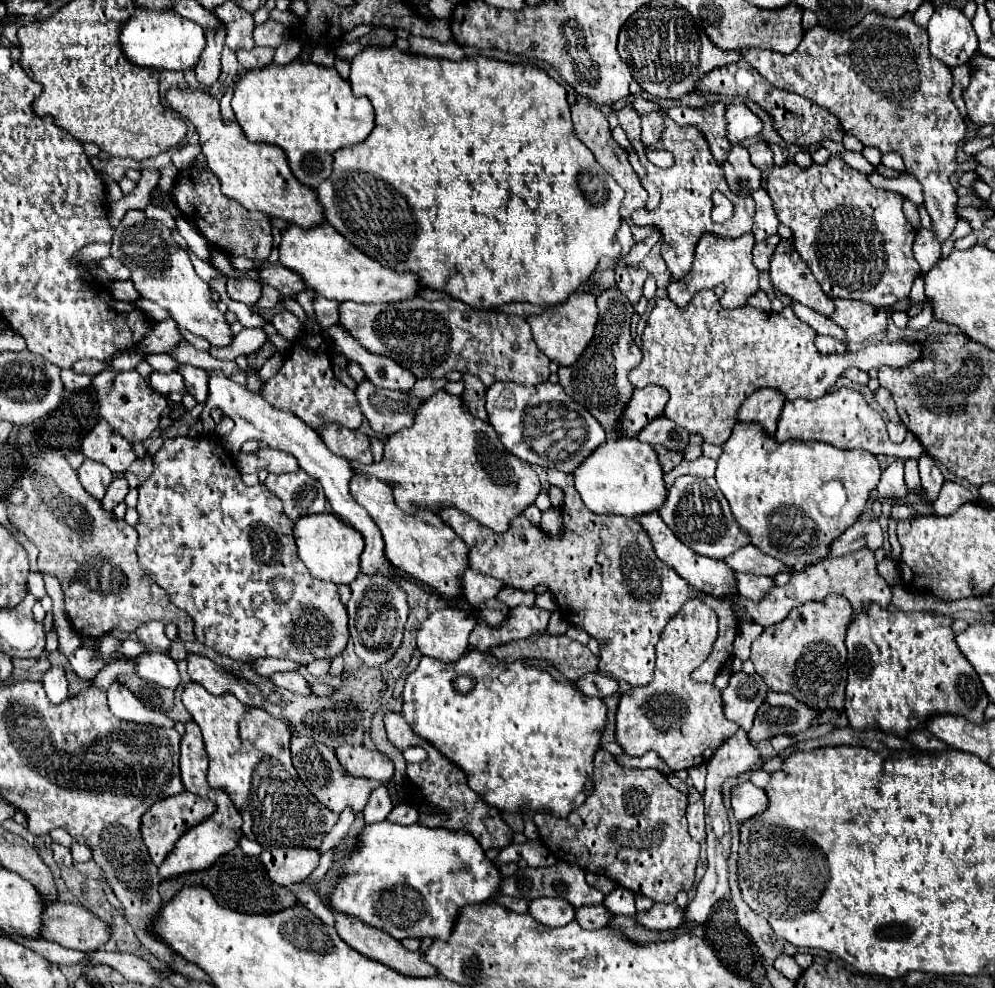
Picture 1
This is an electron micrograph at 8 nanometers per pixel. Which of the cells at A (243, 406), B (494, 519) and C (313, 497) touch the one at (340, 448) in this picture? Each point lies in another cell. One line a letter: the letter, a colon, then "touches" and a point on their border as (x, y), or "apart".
A: touches (330, 450)
B: touches (364, 464)
C: apart

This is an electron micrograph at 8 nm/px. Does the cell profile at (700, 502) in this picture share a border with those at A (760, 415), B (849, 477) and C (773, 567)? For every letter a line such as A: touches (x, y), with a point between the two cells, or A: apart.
A: apart
B: touches (731, 510)
C: touches (737, 550)

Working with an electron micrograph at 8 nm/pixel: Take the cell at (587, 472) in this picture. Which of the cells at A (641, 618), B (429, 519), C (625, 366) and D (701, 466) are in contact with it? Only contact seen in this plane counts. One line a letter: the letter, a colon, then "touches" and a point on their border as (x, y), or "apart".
A: touches (596, 512)
B: apart
C: touches (615, 439)
D: touches (664, 482)

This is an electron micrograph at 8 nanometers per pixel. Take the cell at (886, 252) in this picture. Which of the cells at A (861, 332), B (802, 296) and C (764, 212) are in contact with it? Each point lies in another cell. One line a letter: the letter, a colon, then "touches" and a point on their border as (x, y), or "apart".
A: touches (860, 300)
B: touches (809, 268)
C: touches (772, 204)

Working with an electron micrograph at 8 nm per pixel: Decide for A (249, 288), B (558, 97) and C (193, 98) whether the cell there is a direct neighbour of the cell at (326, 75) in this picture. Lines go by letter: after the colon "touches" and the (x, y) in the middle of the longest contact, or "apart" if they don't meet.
A: apart
B: touches (358, 142)
C: touches (279, 148)

